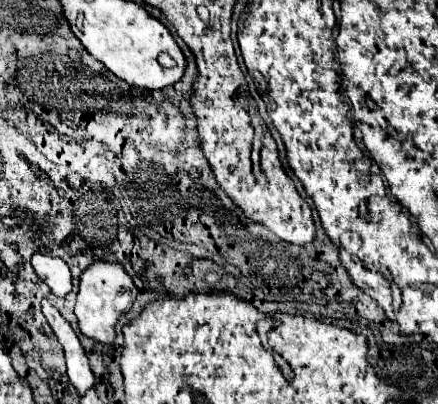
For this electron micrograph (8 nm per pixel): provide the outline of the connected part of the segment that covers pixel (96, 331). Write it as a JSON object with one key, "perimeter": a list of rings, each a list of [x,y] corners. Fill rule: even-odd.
{"perimeter":[[[97,261],[89,265],[79,277],[79,293],[77,293],[77,305],[75,305],[75,315],[79,319],[81,333],[105,345],[113,343],[115,323],[121,313],[129,311],[135,297],[137,297],[137,287],[121,263]]]}

